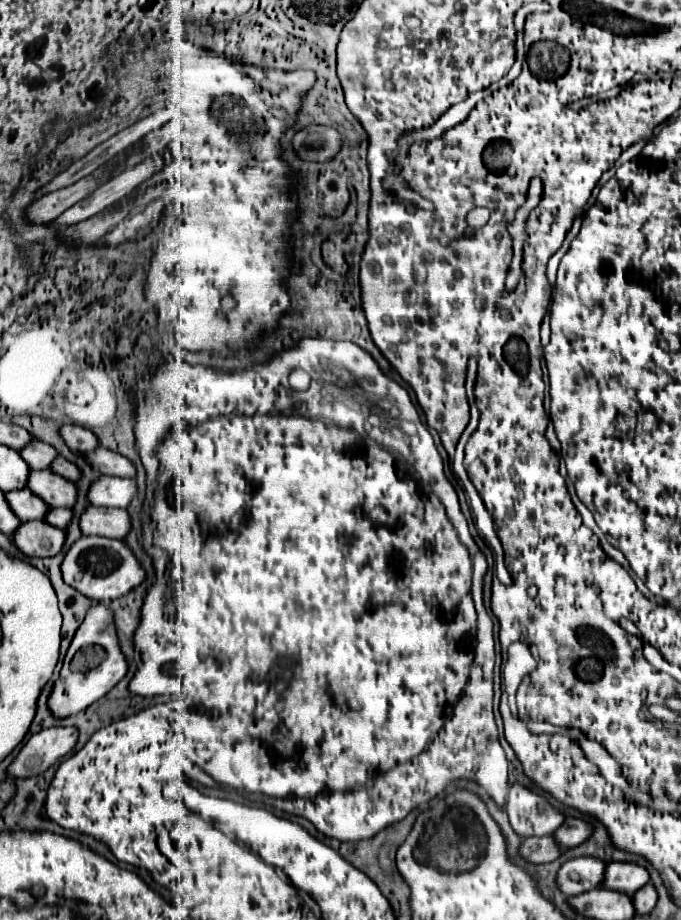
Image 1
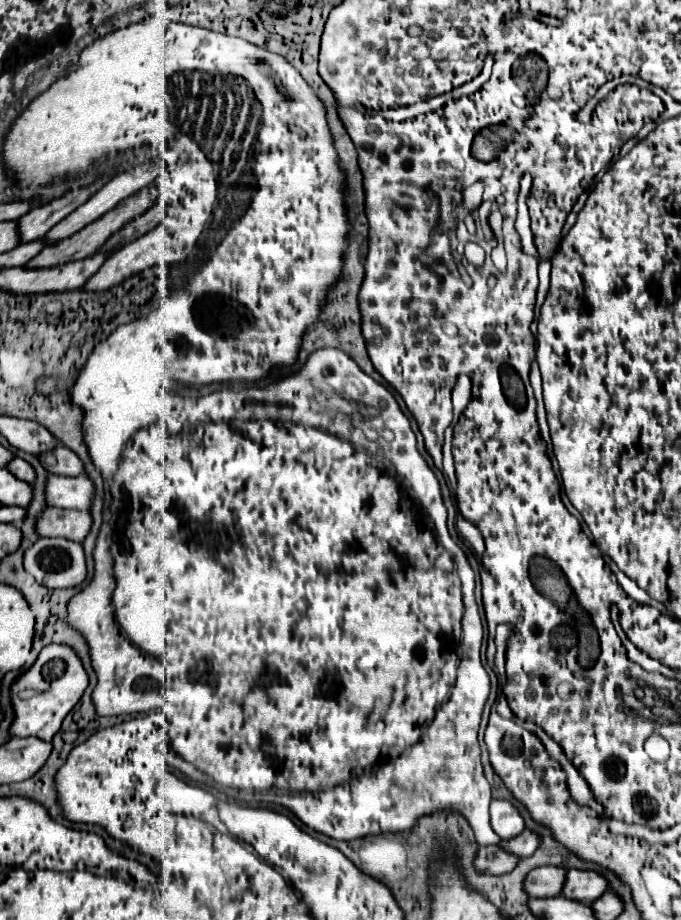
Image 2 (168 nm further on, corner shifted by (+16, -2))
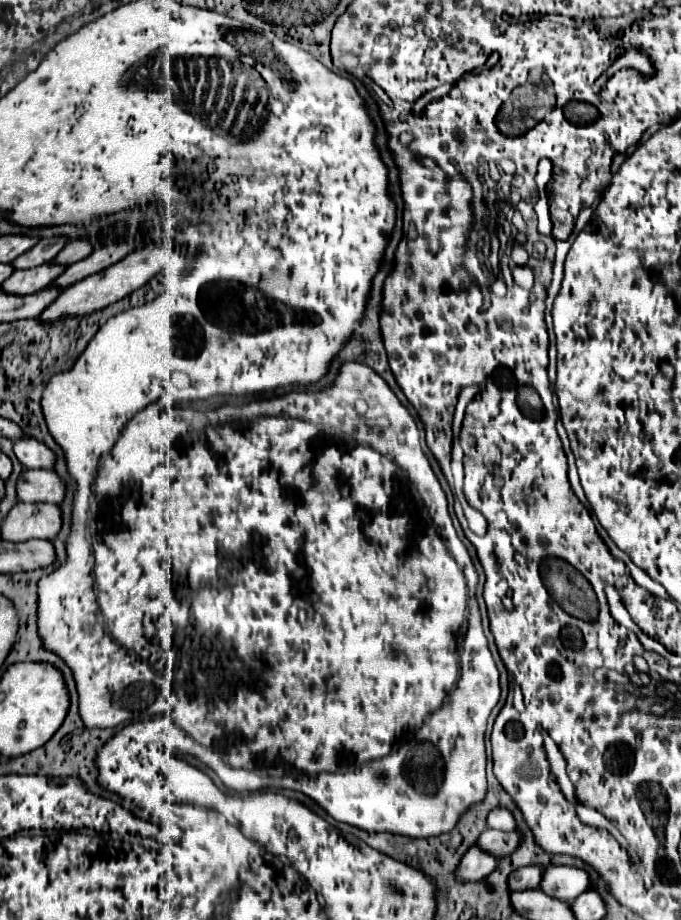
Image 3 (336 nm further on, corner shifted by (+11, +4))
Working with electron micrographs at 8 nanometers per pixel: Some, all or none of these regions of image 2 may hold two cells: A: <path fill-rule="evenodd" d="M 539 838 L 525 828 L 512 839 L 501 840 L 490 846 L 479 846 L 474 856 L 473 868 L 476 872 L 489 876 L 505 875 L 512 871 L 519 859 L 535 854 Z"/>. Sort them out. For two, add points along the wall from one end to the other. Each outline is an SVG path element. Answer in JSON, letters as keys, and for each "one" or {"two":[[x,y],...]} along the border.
{"A":{"two":[[497,844],[509,854],[514,854],[519,858]]}}

